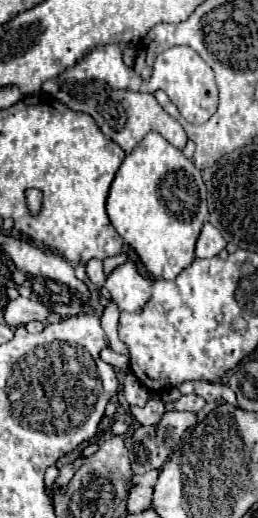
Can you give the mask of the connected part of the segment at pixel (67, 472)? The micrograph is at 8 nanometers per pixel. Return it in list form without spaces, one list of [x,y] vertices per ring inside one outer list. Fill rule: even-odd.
[[[78,456],[72,464],[66,464],[64,468],[60,468],[60,476],[58,476],[58,482],[56,482],[56,488],[52,488],[50,496],[54,496],[56,490],[60,490],[62,486],[66,486],[66,482],[70,482],[70,478],[74,476],[74,472],[84,464],[84,456]]]

